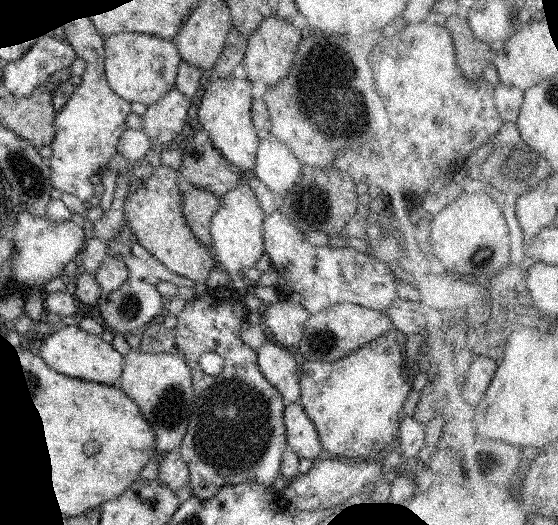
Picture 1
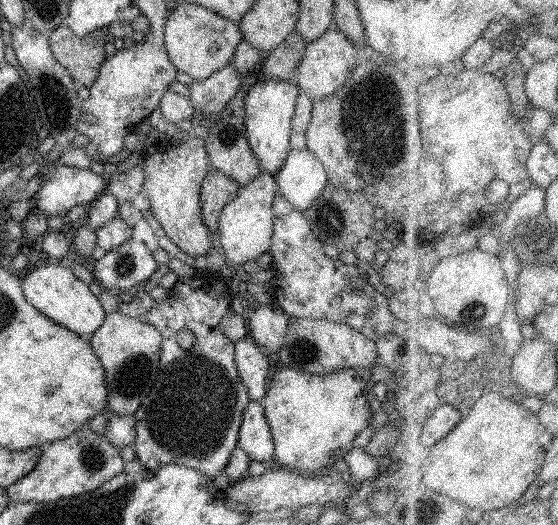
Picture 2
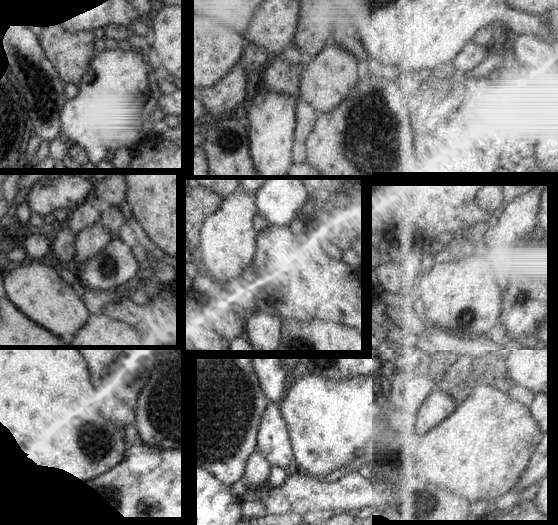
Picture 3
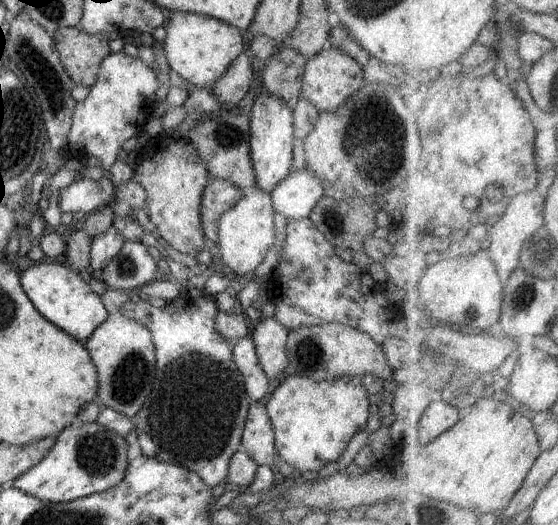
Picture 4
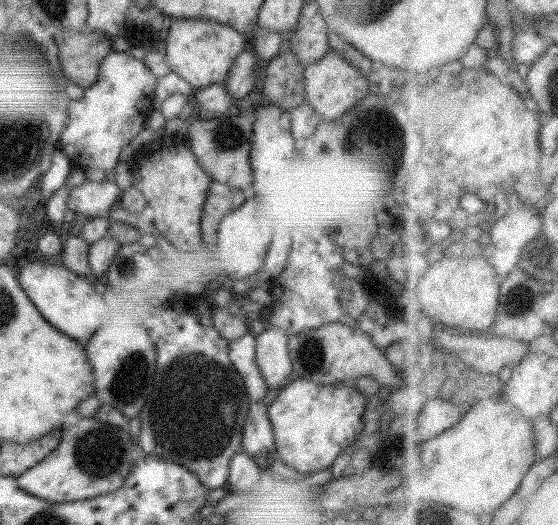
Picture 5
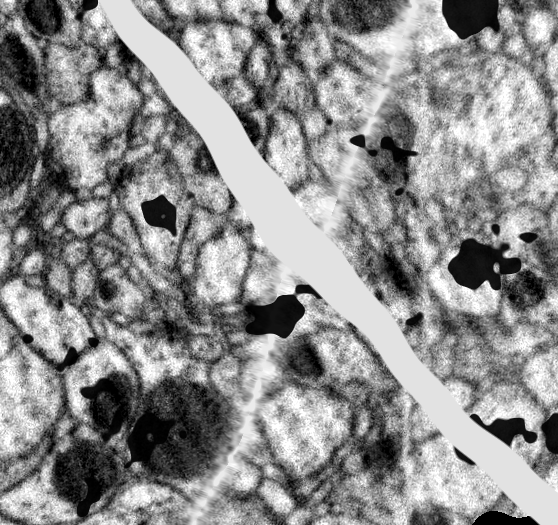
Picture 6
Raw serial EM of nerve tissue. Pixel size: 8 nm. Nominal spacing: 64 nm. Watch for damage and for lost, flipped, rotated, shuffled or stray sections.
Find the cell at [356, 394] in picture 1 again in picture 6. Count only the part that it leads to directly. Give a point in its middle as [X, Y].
[304, 424]

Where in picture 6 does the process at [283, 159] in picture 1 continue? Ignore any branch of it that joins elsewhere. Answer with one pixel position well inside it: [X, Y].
[312, 203]

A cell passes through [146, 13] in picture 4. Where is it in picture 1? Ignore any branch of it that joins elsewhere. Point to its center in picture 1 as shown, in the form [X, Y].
[48, 55]

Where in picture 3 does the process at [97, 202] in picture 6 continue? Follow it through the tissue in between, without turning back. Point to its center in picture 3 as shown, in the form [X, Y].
[68, 190]

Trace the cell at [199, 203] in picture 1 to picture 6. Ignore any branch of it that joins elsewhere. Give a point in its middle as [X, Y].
[204, 225]

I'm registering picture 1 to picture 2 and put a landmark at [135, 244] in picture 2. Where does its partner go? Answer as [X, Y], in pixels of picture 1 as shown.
[135, 283]

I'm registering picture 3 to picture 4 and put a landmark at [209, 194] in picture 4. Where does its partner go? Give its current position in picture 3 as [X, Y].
[190, 204]

